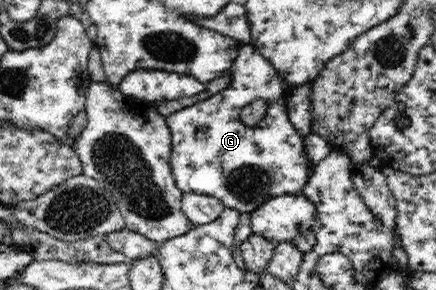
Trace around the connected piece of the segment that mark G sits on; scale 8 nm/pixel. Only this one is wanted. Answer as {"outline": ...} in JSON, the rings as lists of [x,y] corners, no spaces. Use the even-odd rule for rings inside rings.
{"outline":[[[243,44],[229,75],[231,80],[225,89],[165,117],[166,125],[173,135],[173,151],[169,162],[177,188],[183,193],[194,192],[216,197],[225,207],[232,206],[241,213],[250,214],[258,205],[272,197],[300,193],[313,175],[314,167],[312,158],[305,149],[305,137],[298,134],[289,120],[286,97],[291,88],[282,83],[270,61],[252,44]],[[256,99],[265,99],[269,108],[262,121],[250,126],[242,120],[241,111]]]}

